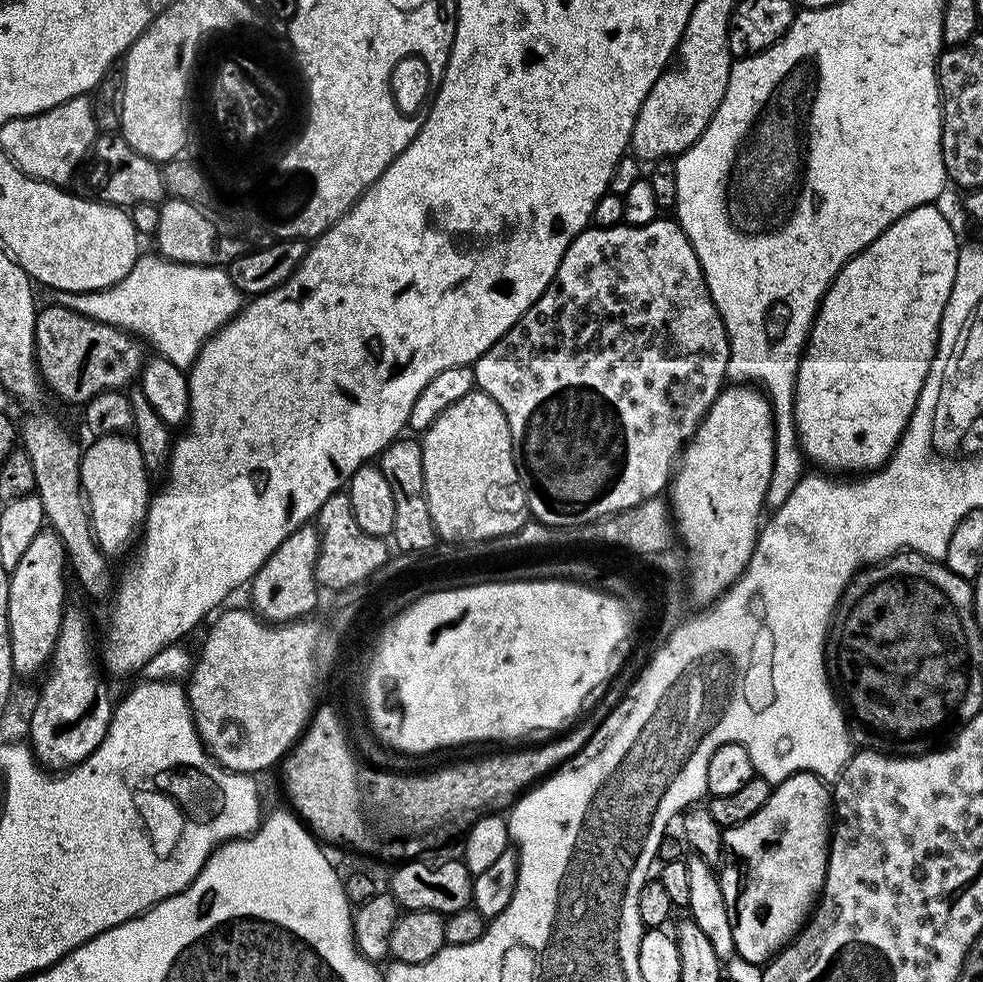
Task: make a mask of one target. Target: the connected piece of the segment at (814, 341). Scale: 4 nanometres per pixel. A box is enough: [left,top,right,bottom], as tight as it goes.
[794,204,962,474]

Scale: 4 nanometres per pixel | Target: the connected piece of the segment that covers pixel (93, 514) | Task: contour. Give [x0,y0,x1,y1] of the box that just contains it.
[80,434,150,558]

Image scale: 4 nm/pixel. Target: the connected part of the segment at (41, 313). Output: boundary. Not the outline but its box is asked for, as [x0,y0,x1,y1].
[36,304,146,406]

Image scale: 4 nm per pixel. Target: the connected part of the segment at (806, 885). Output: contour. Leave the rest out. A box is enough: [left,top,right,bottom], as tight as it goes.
[718,772,830,966]

